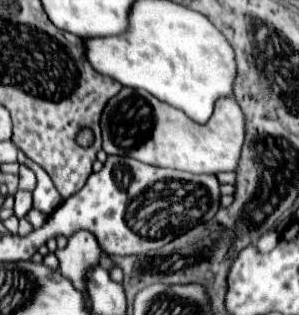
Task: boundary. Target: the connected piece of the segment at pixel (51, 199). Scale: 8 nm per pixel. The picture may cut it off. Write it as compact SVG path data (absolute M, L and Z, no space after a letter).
M23 154L19 156L19 160L21 160L23 164L27 164L27 166L35 172L35 176L37 176L37 188L33 190L33 208L49 216L51 210L55 210L55 208L63 202L61 194L57 192L57 188L53 186L49 174L47 174L43 168L39 168L35 162L31 162L31 160L25 158Z

